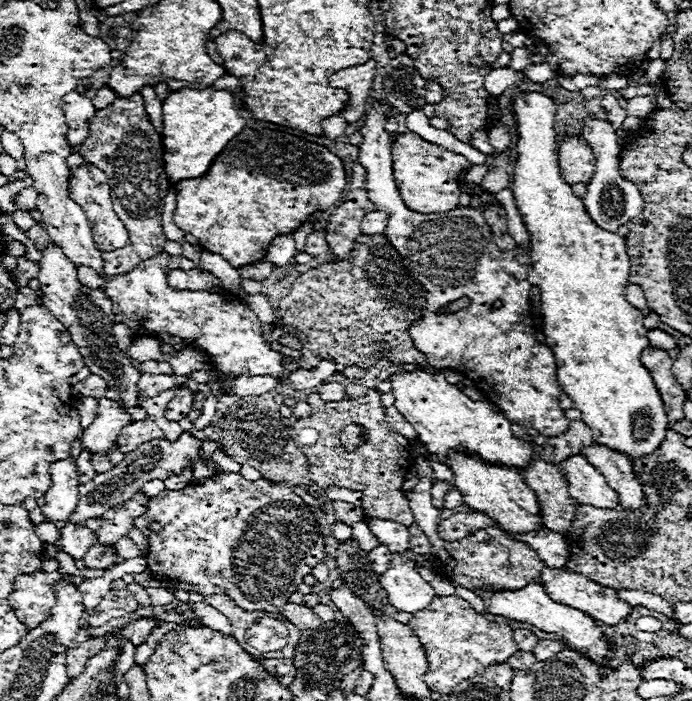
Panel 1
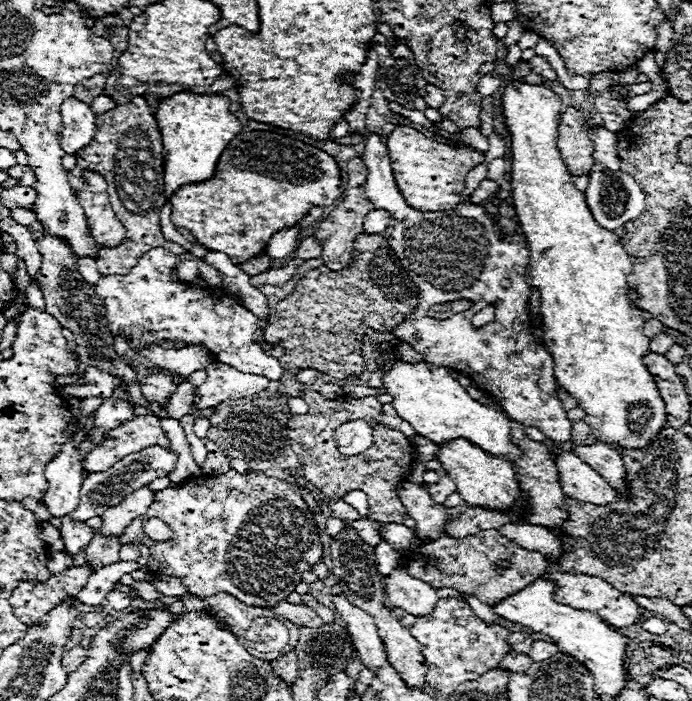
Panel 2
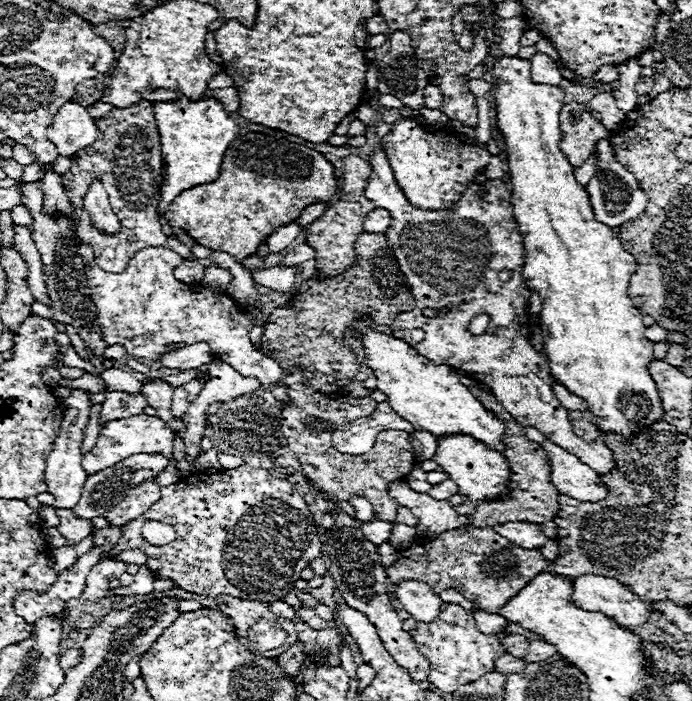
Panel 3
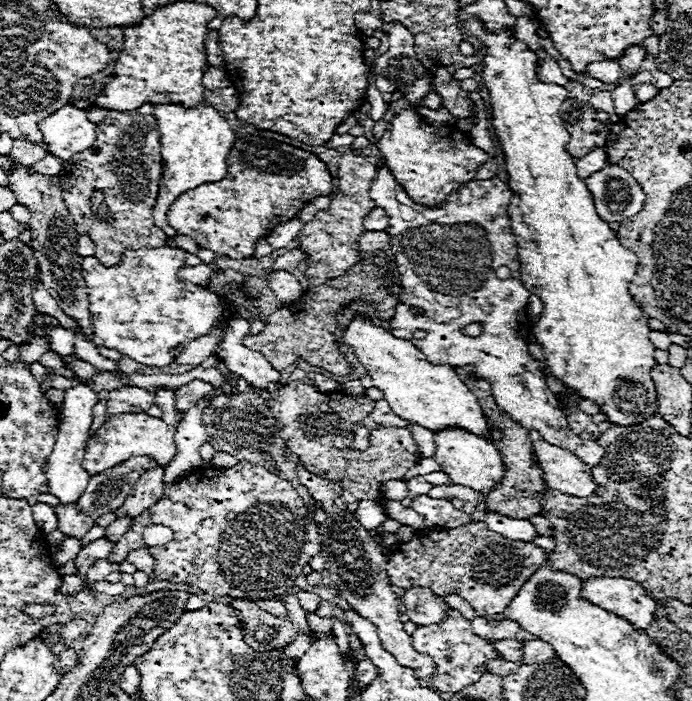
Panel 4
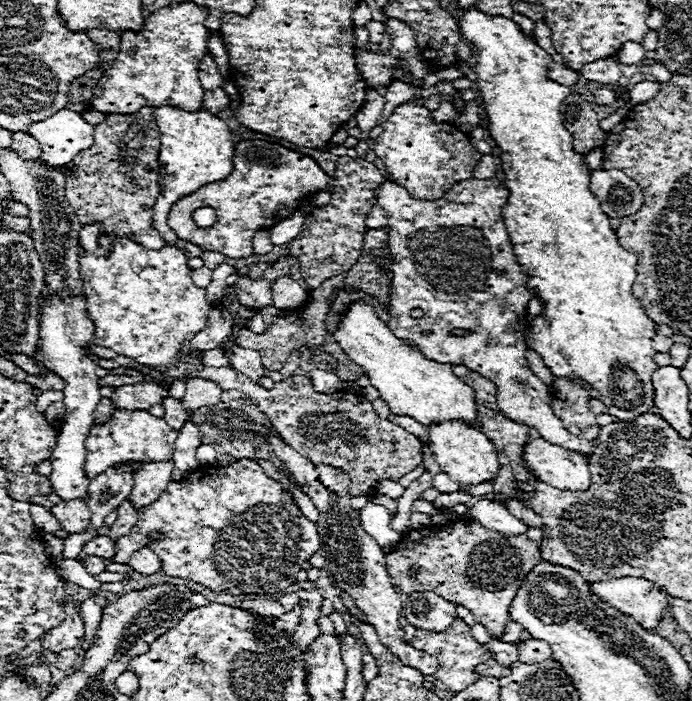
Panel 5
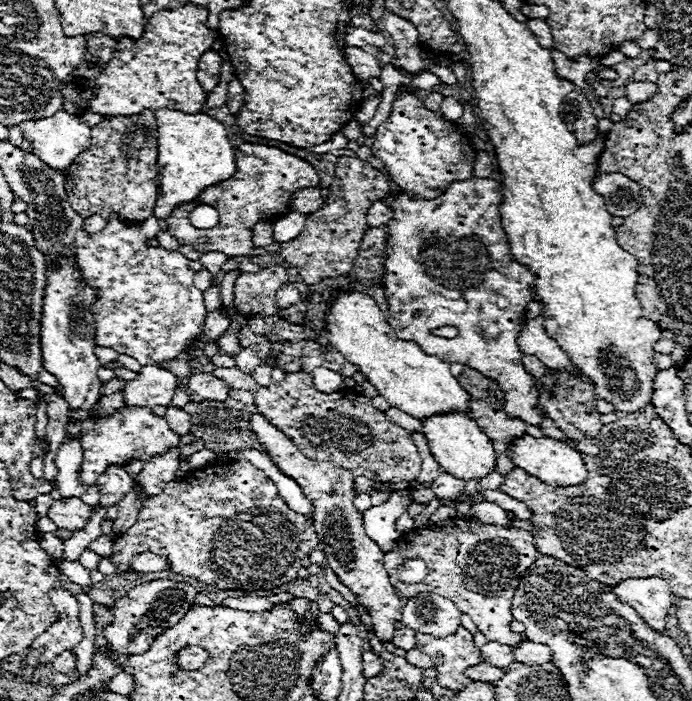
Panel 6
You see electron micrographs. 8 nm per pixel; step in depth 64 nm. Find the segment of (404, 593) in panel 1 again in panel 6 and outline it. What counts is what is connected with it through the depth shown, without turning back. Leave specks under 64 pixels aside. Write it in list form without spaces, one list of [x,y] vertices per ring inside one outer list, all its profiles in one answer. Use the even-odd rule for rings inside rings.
[[[418,594],[410,598],[402,608],[402,624],[434,638],[452,636],[460,628],[462,612],[448,598],[438,594]]]

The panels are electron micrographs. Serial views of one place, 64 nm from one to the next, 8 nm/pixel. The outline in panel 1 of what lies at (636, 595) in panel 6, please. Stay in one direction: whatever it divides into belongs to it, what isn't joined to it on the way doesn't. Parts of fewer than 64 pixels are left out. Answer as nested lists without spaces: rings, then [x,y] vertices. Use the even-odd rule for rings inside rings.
[[[544,568],[540,572],[540,578],[538,582],[544,582],[546,590],[548,590],[548,596],[560,604],[566,604],[566,606],[572,606],[572,608],[578,608],[578,610],[584,610],[586,614],[592,614],[594,618],[598,618],[598,622],[604,622],[608,626],[616,626],[618,622],[622,620],[628,620],[628,616],[632,614],[632,606],[624,600],[618,598],[618,592],[614,588],[606,588],[606,586],[600,586],[598,582],[594,580],[588,580],[586,576],[582,574],[576,574],[576,572],[564,572],[564,570],[552,570],[552,568]]]

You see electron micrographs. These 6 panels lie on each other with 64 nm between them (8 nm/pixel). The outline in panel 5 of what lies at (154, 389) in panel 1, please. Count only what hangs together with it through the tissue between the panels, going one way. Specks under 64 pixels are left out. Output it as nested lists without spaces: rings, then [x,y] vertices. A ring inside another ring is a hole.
[[[166,398],[166,400],[162,402],[162,406],[164,406],[164,420],[166,420],[168,426],[172,426],[174,430],[180,430],[180,428],[188,422],[190,414],[188,414],[188,410],[182,408],[182,404],[180,404],[178,400]]]

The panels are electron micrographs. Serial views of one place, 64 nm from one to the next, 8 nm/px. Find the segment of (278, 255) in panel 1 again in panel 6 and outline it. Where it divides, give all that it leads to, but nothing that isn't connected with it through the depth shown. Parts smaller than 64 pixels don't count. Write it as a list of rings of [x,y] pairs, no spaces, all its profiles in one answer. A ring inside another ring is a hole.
[[[288,212],[280,220],[274,222],[274,242],[288,242],[296,238],[304,230],[306,214],[300,212]]]

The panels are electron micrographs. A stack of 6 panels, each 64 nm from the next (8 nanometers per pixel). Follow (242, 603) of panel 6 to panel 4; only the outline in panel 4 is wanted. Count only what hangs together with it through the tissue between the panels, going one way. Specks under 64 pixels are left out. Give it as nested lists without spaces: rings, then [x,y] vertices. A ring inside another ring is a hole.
[[[272,598],[272,600],[256,600],[256,604],[258,604],[260,610],[264,610],[264,612],[268,612],[268,614],[288,616],[288,610],[284,608],[284,604],[282,604],[280,600],[276,600],[276,598]]]

